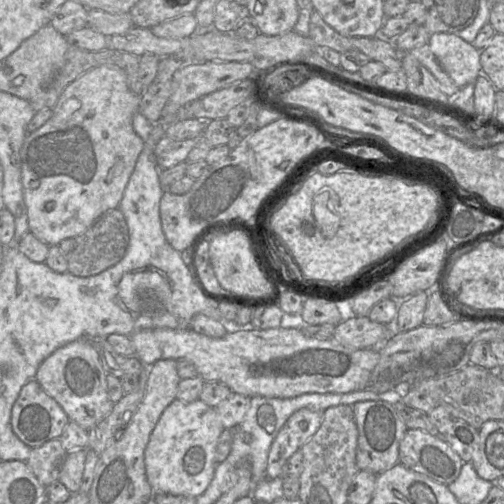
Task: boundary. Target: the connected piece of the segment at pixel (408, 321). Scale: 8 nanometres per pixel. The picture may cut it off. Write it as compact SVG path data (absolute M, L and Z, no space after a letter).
M421 291L411 297L398 300L395 318L387 323L387 339L423 325L423 315L427 305L428 293Z

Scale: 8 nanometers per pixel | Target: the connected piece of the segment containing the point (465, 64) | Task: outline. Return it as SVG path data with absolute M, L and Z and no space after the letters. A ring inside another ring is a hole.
M456 33L431 34L429 47L452 81L462 88L481 74L480 50Z

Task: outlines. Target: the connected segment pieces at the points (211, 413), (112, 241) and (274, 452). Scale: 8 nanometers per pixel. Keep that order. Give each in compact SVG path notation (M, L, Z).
M175 399L160 416L150 435L144 453L146 476L154 495L156 493L165 493L195 498L202 495L214 476L216 446L223 430L224 427L215 407L207 405L200 399L192 402Z
M117 207L107 211L83 234L59 243L68 262L68 271L78 277L97 275L117 264L125 255L129 244L129 229L124 214Z
M301 408L288 418L270 446L265 478L281 476L286 461L316 433L322 417L321 411Z

